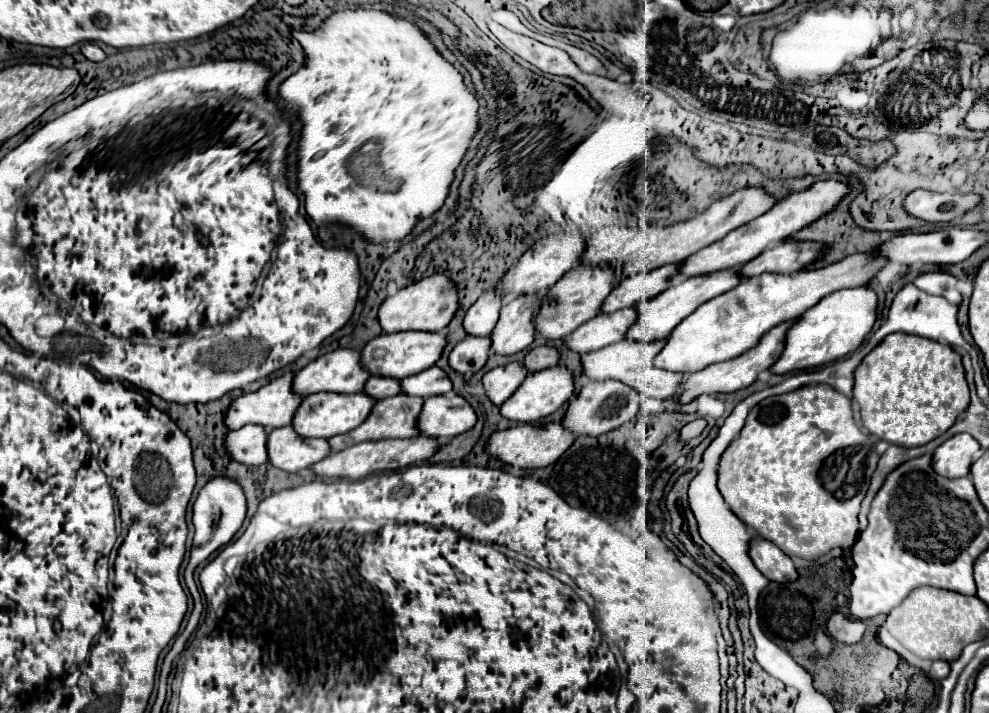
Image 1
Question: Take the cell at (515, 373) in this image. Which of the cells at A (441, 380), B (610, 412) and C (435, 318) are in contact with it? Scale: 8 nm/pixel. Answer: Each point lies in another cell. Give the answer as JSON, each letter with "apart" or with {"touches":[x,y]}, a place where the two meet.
{"A":"apart","B":"apart","C":"apart"}

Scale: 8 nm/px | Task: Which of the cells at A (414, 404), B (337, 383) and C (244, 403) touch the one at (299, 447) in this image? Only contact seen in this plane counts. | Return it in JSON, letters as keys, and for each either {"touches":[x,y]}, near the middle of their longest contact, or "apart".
{"A":{"touches":[329,445]},"B":"apart","C":{"touches":[280,427]}}

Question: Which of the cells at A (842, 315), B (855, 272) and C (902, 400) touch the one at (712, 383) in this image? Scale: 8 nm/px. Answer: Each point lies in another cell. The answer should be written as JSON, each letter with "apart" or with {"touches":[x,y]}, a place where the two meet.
{"A":{"touches":[784,344]},"B":{"touches":[743,351]},"C":"apart"}

